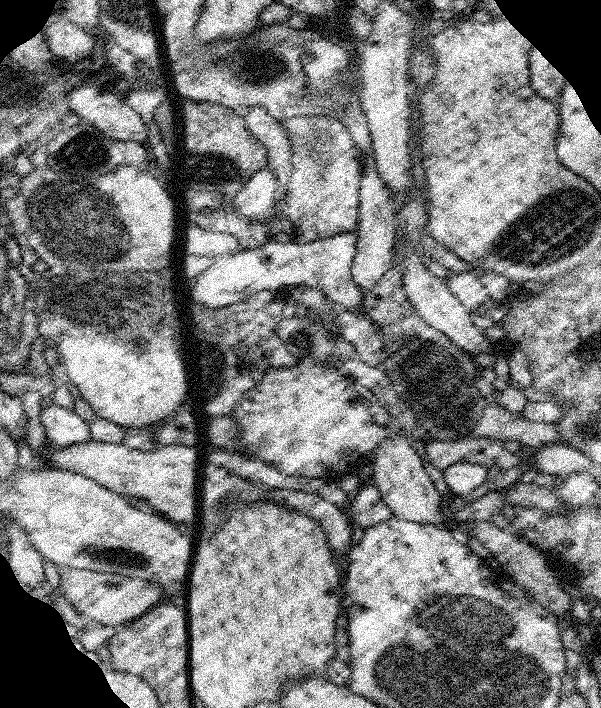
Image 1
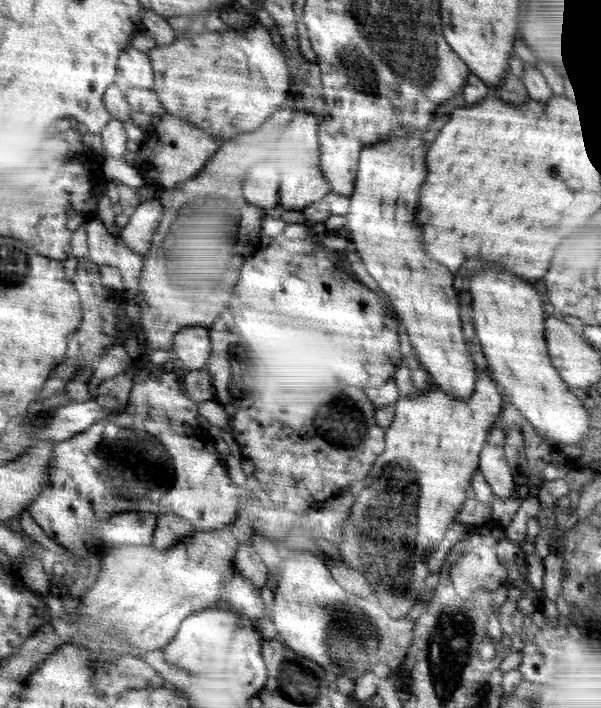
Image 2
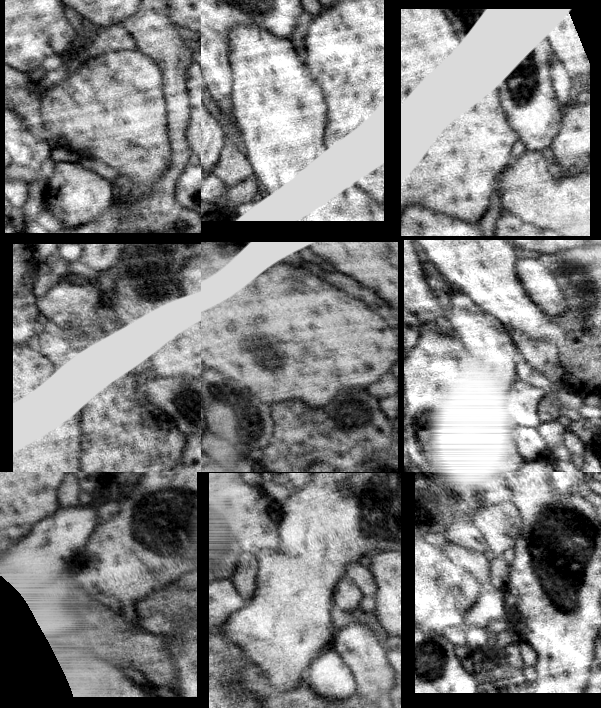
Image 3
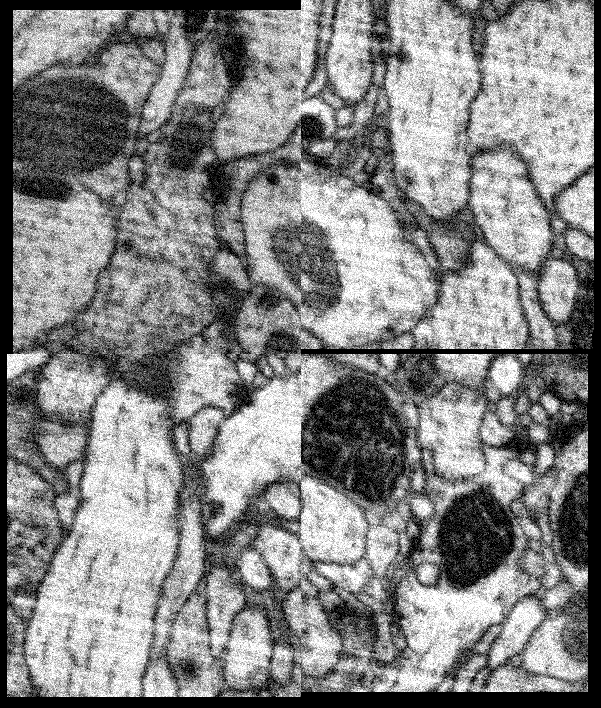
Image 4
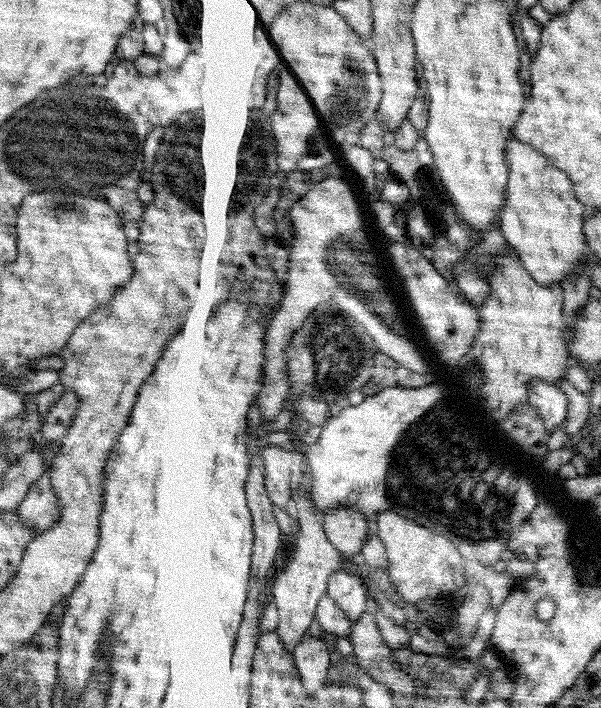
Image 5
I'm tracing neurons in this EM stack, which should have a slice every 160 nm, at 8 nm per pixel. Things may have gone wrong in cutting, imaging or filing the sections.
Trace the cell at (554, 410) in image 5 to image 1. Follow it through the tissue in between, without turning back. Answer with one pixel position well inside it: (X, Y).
(63, 429)

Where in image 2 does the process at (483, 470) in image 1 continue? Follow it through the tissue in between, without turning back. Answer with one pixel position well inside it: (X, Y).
(262, 185)

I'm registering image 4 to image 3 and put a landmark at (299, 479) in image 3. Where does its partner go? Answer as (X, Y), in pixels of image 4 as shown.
(287, 383)

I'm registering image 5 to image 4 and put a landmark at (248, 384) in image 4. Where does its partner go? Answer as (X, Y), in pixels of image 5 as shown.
(306, 424)

